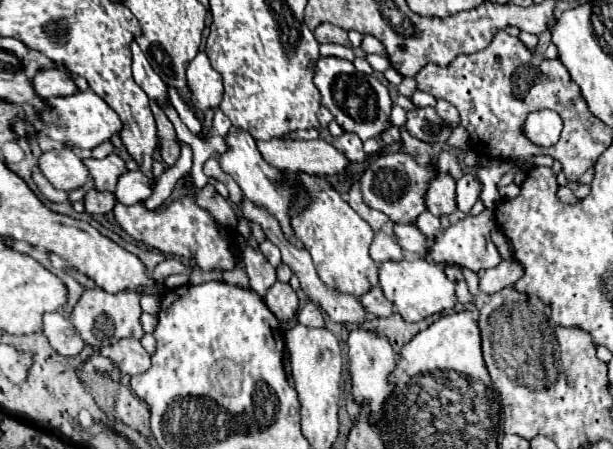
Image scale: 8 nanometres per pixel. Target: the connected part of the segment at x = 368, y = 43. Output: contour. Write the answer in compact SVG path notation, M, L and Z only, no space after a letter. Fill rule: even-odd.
M363 36L361 48L363 48L365 52L369 52L369 54L385 54L383 44L381 44L377 38L373 38L373 36Z

